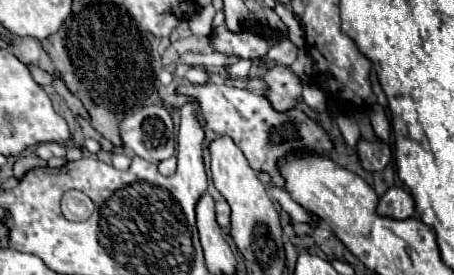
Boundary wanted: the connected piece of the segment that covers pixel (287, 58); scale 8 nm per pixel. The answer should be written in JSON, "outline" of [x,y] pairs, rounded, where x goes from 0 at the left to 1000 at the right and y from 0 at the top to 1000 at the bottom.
{"outline":[[[619,142],[615,156],[606,156],[588,200],[579,200],[579,222],[593,222],[593,229],[615,229],[615,236],[628,236],[637,244],[654,207],[654,171],[637,149],[637,142]]]}

